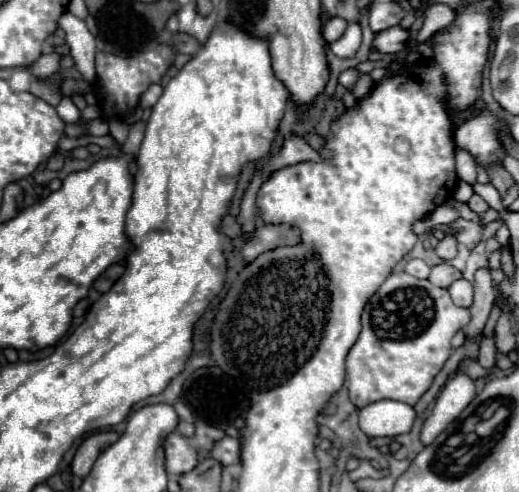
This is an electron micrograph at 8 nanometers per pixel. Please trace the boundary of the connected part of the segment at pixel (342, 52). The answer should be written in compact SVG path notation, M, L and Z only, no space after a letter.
M348 23L348 29L346 33L330 43L330 51L336 55L336 57L352 57L358 47L360 47L360 41L362 41L362 31L360 31L360 25L358 23Z

